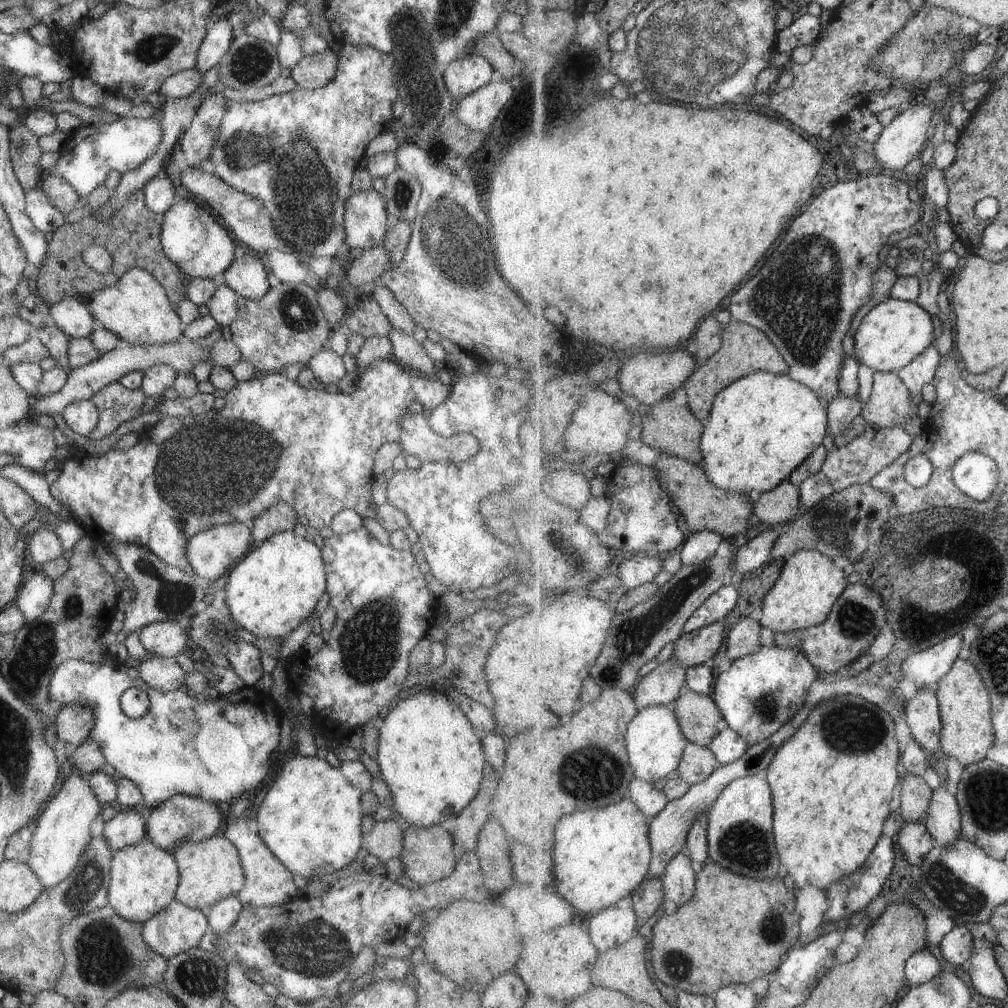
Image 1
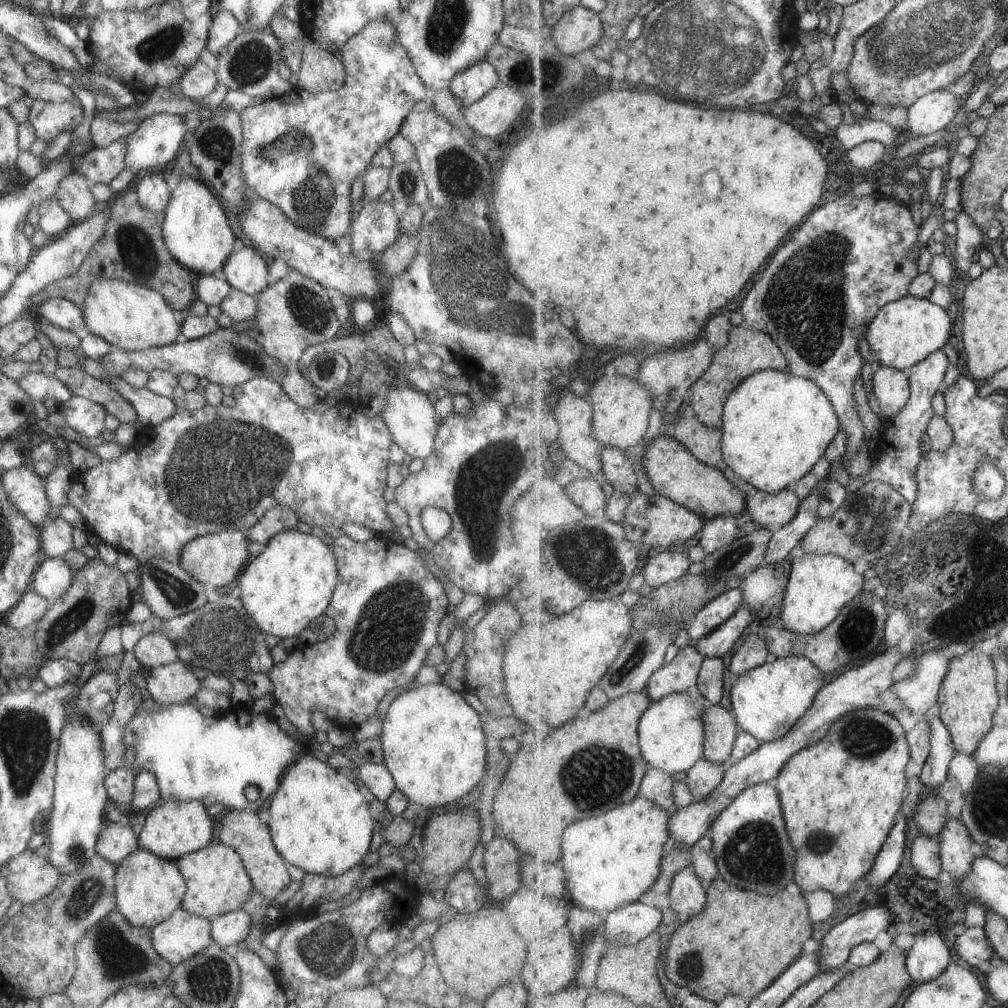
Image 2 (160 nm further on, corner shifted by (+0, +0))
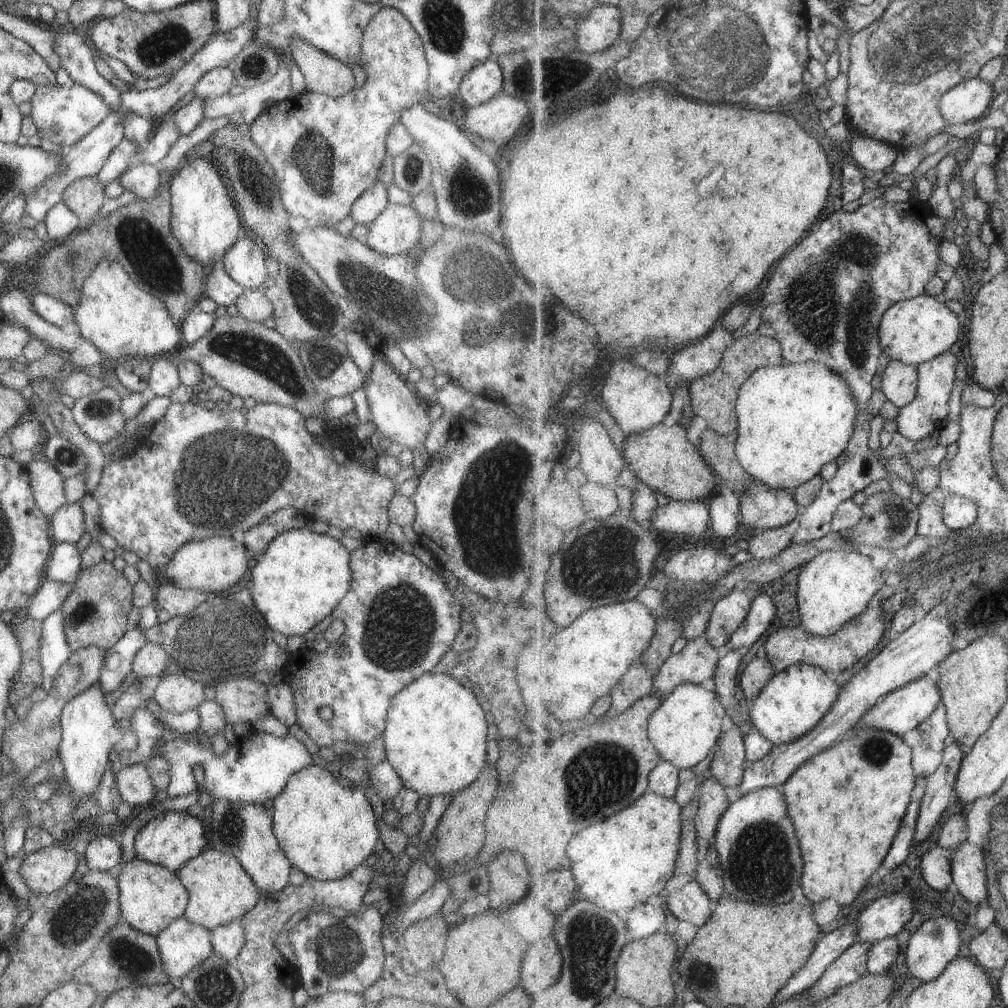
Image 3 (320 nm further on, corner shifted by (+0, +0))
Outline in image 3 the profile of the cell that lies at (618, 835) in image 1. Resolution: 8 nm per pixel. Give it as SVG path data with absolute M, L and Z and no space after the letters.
M647 792L632 806L621 810L619 814L575 836L575 840L571 840L569 852L573 860L573 874L585 898L604 909L616 912L627 921L629 914L635 908L645 904L649 896L661 895L665 891L665 884L678 872L683 833L682 811L683 807L675 798L663 798L663 796Z

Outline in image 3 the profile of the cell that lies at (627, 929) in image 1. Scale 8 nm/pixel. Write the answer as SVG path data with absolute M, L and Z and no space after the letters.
M642 904L629 914L627 928L630 940L638 941L661 931L665 922L667 916L663 908Z

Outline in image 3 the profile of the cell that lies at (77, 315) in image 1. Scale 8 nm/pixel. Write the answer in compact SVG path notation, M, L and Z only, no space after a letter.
M37 292L31 296L30 304L33 312L45 322L57 327L73 327L73 307L64 304L61 300Z

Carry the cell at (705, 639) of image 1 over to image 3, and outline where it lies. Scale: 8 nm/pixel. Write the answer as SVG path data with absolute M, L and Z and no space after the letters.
M760 593L752 601L751 610L739 630L735 630L727 642L725 651L736 650L741 647L751 648L775 622L777 606L769 594Z

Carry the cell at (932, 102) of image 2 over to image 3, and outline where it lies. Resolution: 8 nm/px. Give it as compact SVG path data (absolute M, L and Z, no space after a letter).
M975 77L962 82L942 96L940 109L950 124L972 123L985 117L995 96L1000 91L998 84Z

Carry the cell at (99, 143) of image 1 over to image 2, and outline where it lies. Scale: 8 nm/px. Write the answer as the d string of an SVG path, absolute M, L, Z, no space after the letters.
M154 113L149 118L143 118L133 132L121 137L127 140L123 146L123 168L138 172L145 169L155 171L164 166L181 149L180 145L185 142L185 133L185 122L177 115Z

